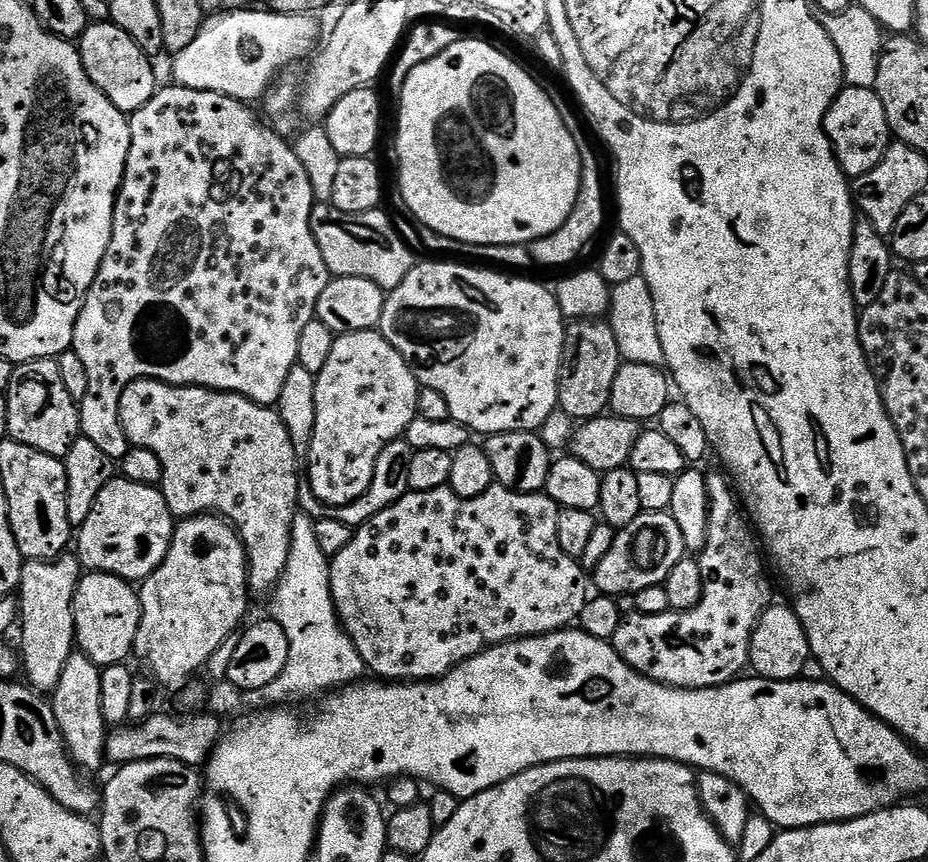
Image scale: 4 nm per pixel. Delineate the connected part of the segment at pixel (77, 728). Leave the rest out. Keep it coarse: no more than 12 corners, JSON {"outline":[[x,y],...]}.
{"outline":[[76,650],[50,703],[81,769],[105,763],[101,669]]}

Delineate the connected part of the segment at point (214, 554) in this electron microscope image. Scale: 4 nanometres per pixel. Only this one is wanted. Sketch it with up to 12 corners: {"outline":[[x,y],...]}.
{"outline":[[181,519],[138,595],[135,659],[183,689],[245,623],[240,533]]}

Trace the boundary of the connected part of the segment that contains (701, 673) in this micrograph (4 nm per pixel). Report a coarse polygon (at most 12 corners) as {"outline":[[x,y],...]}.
{"outline":[[709,471],[704,597],[625,615],[610,641],[643,676],[718,688],[749,667],[773,603],[727,475]]}

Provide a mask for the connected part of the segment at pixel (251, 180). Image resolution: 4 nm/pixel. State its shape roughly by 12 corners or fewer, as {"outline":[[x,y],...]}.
{"outline":[[161,87],[74,326],[136,380],[279,405],[330,279],[295,147]]}

